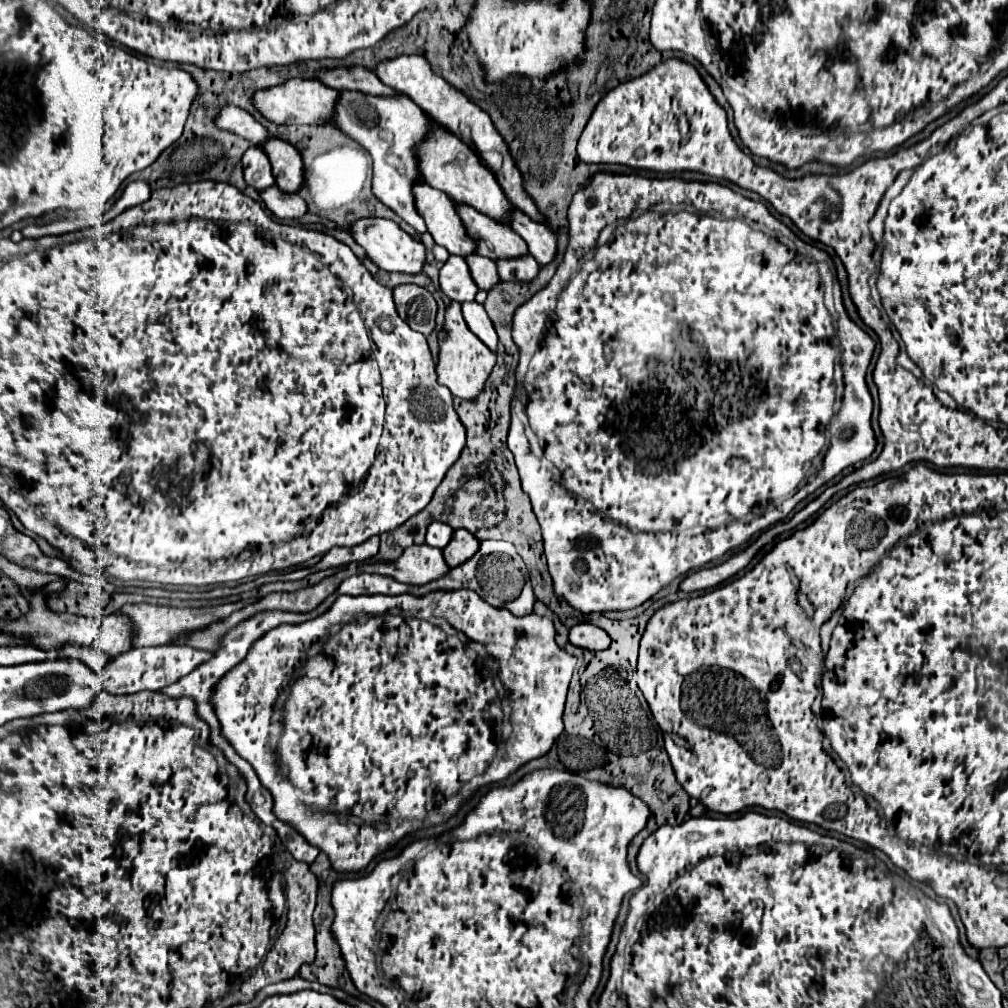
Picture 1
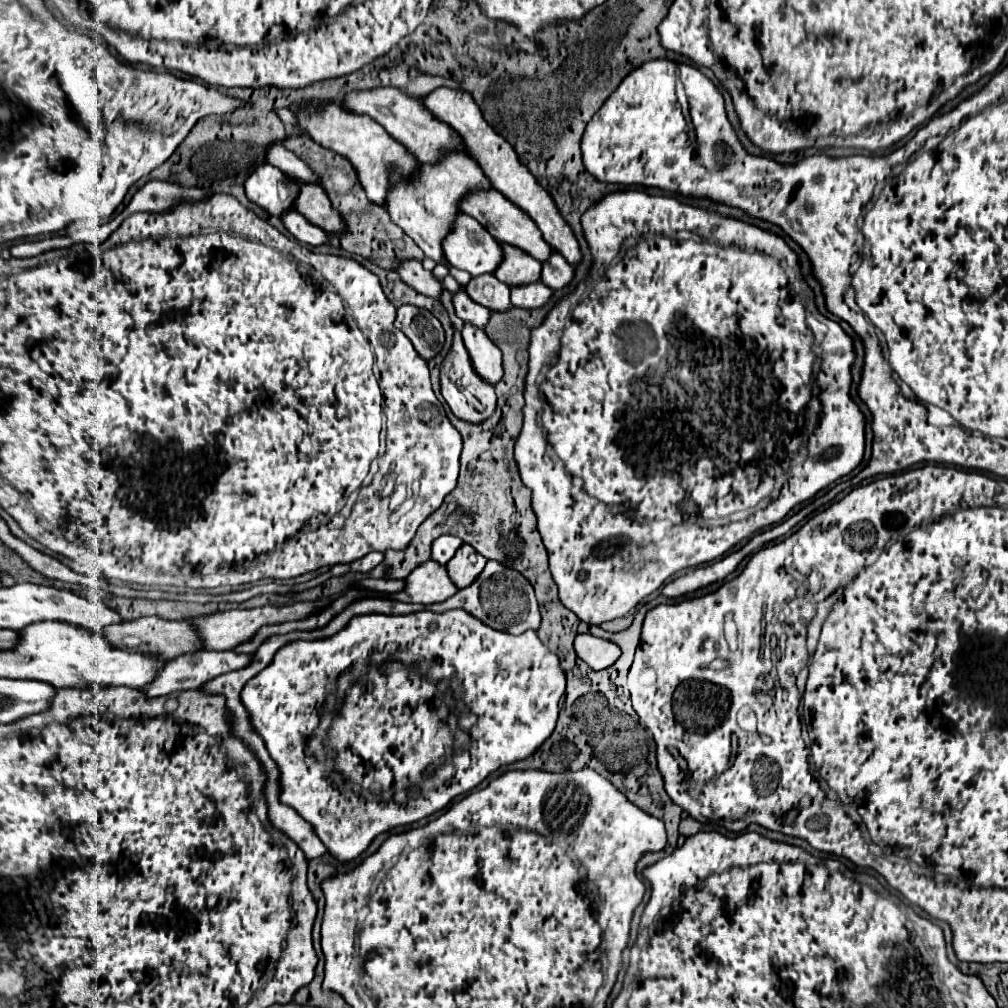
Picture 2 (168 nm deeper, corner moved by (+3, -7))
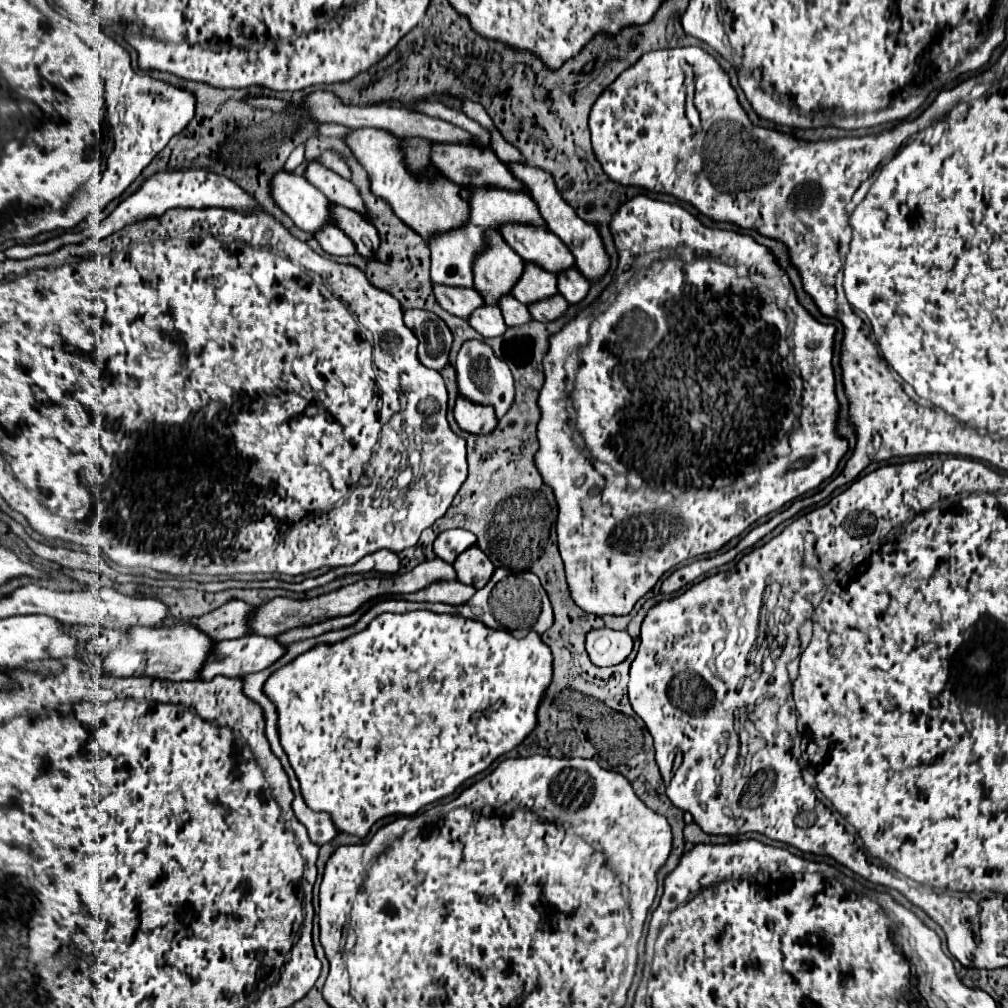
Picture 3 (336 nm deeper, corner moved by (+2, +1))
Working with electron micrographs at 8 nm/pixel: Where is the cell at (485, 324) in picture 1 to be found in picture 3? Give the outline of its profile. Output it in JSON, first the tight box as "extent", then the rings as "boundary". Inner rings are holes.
{"extent":[456,340,514,418],"boundary":[[[466,340],[456,358],[456,372],[458,372],[458,390],[468,400],[476,404],[492,404],[496,416],[502,418],[506,408],[510,408],[514,400],[514,380],[508,370],[508,364],[502,358],[496,358],[494,350],[484,344],[482,340]]]}

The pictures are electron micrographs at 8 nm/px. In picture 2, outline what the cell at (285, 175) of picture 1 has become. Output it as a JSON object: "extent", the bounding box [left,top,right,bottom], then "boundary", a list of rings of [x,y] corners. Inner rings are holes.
{"extent":[295,184,345,234],"boundary":[[[301,184],[301,192],[295,200],[295,210],[303,214],[311,224],[323,228],[327,234],[345,232],[345,220],[341,214],[331,206],[331,200],[325,196],[321,186],[315,184]]]}

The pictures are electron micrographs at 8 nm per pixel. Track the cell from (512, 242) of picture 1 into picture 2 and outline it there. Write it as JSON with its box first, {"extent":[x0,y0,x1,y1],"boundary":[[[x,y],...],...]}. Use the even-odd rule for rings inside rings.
{"extent":[495,244,541,288],"boundary":[[[509,244],[503,246],[503,252],[505,252],[505,258],[495,272],[495,276],[503,284],[513,288],[513,286],[525,286],[541,280],[541,262],[537,262],[529,254]]]}

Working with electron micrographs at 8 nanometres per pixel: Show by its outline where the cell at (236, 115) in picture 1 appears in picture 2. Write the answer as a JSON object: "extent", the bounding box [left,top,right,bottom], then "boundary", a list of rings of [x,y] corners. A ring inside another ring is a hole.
{"extent":[267,144,319,184],"boundary":[[[273,144],[267,150],[267,162],[277,166],[279,170],[283,170],[283,174],[293,176],[295,180],[305,180],[305,184],[319,184],[317,174],[303,162],[299,160],[293,152],[289,152],[287,148],[283,148],[281,144]]]}

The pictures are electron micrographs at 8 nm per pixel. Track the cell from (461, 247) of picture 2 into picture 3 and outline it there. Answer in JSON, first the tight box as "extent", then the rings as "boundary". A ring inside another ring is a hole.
{"extent":[472,228,524,304],"boundary":[[[488,228],[484,232],[484,246],[472,264],[474,288],[484,296],[486,304],[496,304],[498,296],[508,294],[522,268],[524,260],[502,240],[500,232]]]}

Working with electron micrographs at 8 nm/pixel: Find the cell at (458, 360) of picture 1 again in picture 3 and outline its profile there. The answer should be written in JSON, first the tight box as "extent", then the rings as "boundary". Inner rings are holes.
{"extent":[454,396,498,434],"boundary":[[[460,396],[456,398],[456,406],[454,406],[454,418],[458,422],[458,426],[466,432],[472,434],[486,434],[494,430],[494,424],[498,422],[496,412],[492,406],[484,406],[484,404],[474,404],[468,398]]]}

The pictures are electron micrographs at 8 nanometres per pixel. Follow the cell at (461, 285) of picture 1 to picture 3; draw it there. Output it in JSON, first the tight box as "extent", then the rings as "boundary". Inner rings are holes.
{"extent":[468,304,506,336],"boundary":[[[484,304],[482,308],[476,308],[470,314],[468,322],[482,336],[500,336],[506,330],[506,324],[504,324],[500,308],[498,306],[490,306],[490,304]]]}

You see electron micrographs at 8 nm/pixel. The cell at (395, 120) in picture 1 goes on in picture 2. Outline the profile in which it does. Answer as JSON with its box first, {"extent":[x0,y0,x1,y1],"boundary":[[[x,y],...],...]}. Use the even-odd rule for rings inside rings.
{"extent":[387,152,489,264],"boundary":[[[455,152],[441,158],[441,164],[421,164],[421,172],[417,180],[411,180],[411,184],[397,184],[389,194],[387,212],[391,214],[393,222],[401,226],[405,234],[415,240],[417,246],[421,246],[427,258],[435,260],[435,264],[445,264],[441,242],[453,230],[455,218],[461,214],[461,200],[469,192],[485,192],[489,188],[489,178],[485,176],[485,172],[481,172],[481,166],[475,160],[469,160],[469,156]]]}

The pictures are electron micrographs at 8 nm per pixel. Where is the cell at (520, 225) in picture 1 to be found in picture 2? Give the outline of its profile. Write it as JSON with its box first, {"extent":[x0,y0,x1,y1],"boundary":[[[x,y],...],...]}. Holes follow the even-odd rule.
{"extent":[541,252,575,290],"boundary":[[[553,252],[551,258],[543,264],[541,282],[545,286],[549,286],[551,290],[561,290],[561,288],[569,286],[573,276],[575,276],[575,268],[571,264],[567,264],[567,260],[559,252]]]}

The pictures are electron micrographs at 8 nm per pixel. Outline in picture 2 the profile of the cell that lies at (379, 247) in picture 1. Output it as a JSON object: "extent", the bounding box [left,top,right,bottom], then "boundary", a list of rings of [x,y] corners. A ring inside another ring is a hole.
{"extent":[397,260,443,300],"boundary":[[[405,260],[399,268],[397,274],[401,276],[401,280],[405,284],[409,284],[411,288],[415,288],[419,294],[431,296],[435,300],[441,298],[443,292],[443,282],[437,280],[431,272],[427,272],[417,260]]]}

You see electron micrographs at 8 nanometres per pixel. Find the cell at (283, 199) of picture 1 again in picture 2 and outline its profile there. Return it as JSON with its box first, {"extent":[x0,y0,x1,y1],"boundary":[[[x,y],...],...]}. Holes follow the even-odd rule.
{"extent":[283,212,329,246],"boundary":[[[287,212],[283,218],[283,224],[285,228],[303,244],[309,244],[309,246],[323,246],[323,244],[329,244],[329,236],[319,228],[319,226],[313,226],[311,222],[307,222],[299,212]]]}

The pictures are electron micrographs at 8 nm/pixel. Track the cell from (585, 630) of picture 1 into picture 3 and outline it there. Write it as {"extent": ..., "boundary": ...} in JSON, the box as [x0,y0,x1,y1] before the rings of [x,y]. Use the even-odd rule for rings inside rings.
{"extent":[586,628,632,666],"boundary":[[[610,628],[590,630],[586,634],[586,652],[596,666],[616,666],[632,652],[632,638],[628,632]]]}

